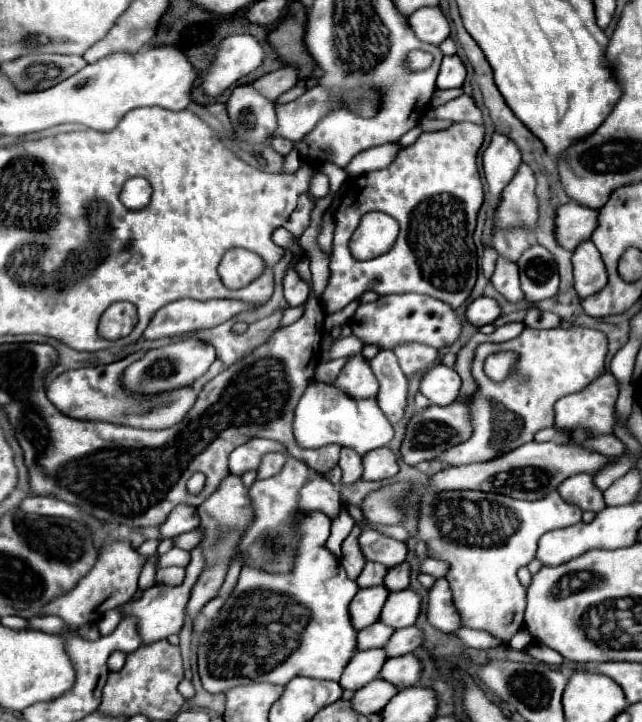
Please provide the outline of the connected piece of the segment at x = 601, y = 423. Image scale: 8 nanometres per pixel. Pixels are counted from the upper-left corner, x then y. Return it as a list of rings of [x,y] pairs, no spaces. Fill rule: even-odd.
[[[603,372],[599,378],[595,378],[587,388],[581,392],[563,396],[555,404],[555,426],[559,430],[571,430],[575,440],[585,440],[595,434],[613,434],[613,422],[615,422],[615,400],[619,396],[619,382],[611,372]]]

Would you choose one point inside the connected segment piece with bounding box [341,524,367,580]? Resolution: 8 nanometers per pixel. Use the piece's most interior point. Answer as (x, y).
(353, 560)

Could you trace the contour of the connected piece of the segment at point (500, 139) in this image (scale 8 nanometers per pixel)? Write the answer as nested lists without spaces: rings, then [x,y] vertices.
[[[495,132],[489,148],[483,154],[483,172],[495,200],[499,200],[499,192],[513,180],[521,162],[517,144],[511,138]]]

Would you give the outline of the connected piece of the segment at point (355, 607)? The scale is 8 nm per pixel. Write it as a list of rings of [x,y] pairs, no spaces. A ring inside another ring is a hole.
[[[385,586],[361,588],[355,594],[351,602],[351,620],[357,630],[363,630],[379,620],[383,604],[387,602],[387,596],[389,596],[389,590]]]

